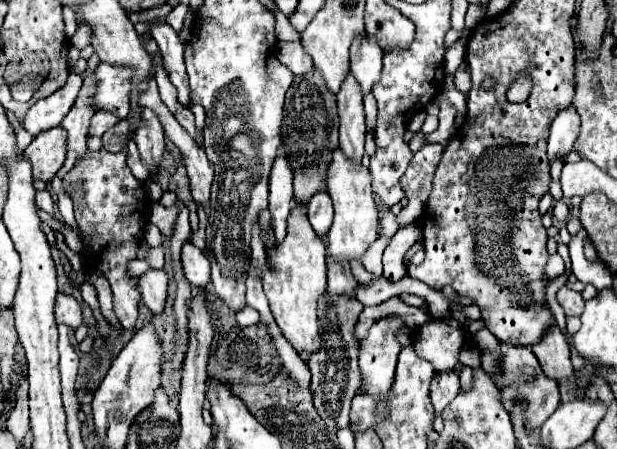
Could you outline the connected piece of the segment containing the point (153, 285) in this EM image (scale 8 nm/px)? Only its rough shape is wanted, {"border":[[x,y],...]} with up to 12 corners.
{"border":[[149,269],[139,277],[143,305],[161,315],[169,277]]}

